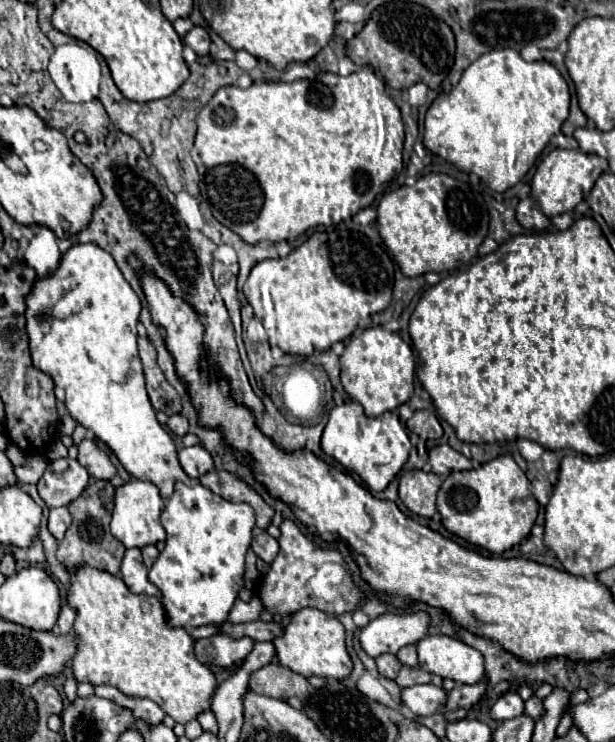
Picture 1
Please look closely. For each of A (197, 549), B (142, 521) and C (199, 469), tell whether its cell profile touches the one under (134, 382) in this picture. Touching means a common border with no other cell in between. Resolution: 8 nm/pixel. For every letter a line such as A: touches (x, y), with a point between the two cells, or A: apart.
A: touches (174, 484)
B: touches (152, 483)
C: touches (181, 465)

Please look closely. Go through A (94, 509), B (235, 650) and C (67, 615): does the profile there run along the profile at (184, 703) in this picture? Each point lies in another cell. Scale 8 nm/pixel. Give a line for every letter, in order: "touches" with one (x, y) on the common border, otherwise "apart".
A: touches (96, 568)
B: touches (197, 657)
C: touches (76, 614)

